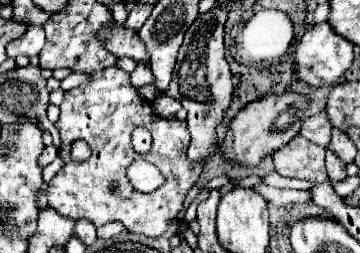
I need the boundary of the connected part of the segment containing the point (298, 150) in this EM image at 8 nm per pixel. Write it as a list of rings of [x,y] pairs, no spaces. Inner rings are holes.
[[[298,134],[292,138],[292,142],[288,142],[276,154],[272,154],[272,158],[280,176],[320,184],[328,182],[328,174],[324,170],[324,152],[324,148],[312,144],[310,140]]]

